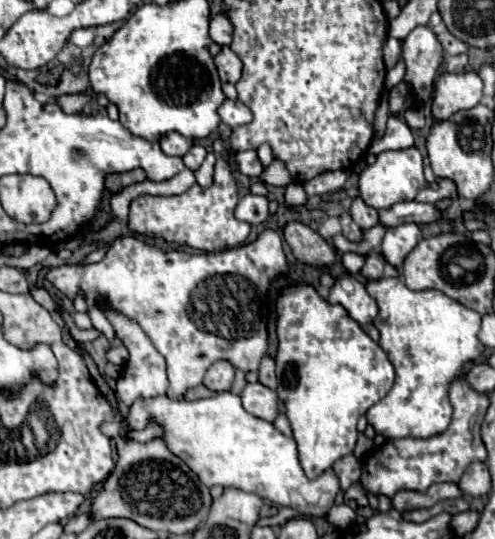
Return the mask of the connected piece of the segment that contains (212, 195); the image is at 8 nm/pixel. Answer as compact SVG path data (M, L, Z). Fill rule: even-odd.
M220 157L216 161L212 187L204 189L200 185L192 185L182 195L172 195L172 197L140 195L130 203L128 225L134 233L160 237L166 239L168 243L188 245L206 251L220 251L220 249L242 245L250 235L250 223L238 221L234 217L236 203L238 203L238 191L236 191L234 177L230 173L228 161Z

